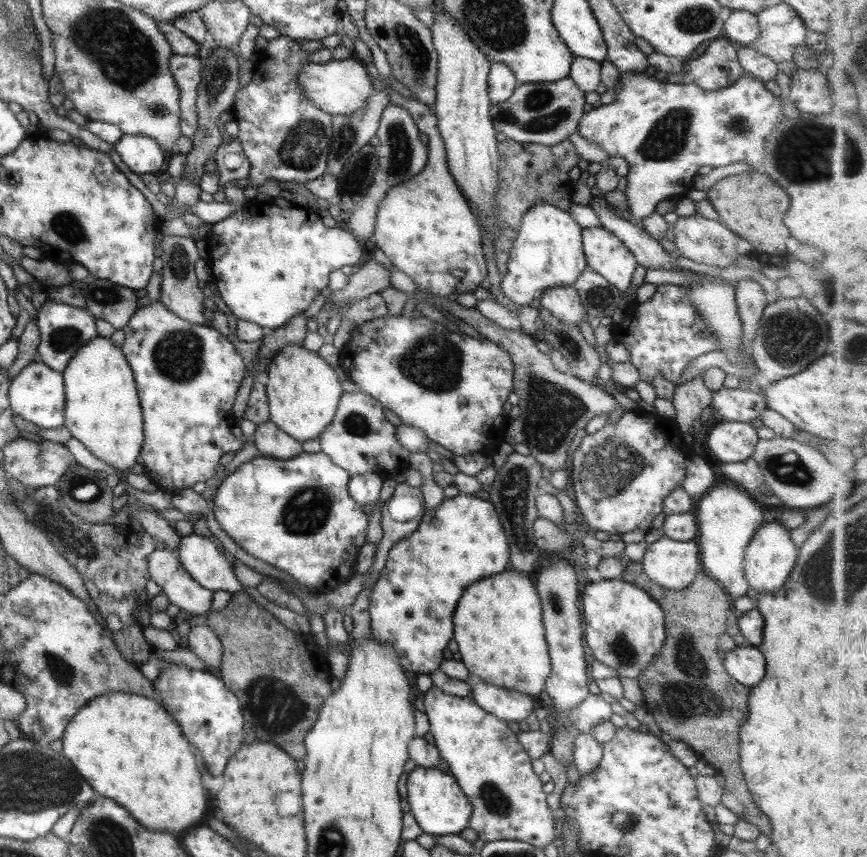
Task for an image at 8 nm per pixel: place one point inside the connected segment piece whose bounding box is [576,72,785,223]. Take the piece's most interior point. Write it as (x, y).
(664, 131)

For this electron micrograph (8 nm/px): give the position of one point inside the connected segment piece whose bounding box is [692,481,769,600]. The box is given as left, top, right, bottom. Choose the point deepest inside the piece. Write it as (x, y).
(727, 517)

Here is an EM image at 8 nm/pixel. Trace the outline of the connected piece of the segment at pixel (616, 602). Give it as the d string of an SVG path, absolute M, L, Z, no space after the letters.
M587 581L581 595L583 605L583 636L596 661L617 672L617 678L633 678L661 650L665 640L664 615L660 606L641 588L622 581Z

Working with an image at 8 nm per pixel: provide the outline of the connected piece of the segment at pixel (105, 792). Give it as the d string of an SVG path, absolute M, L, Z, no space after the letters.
M112 692L97 695L90 698L74 715L69 719L69 722L65 725L62 737L62 749L60 753L69 760L73 765L73 768L87 781L87 784L91 786L95 795L103 796L105 798L111 798L119 806L122 806L141 826L149 828L149 830L177 832L177 834L183 834L183 830L187 830L189 827L195 827L201 824L202 814L205 812L205 794L203 794L203 786L201 786L201 780L199 775L199 768L197 768L197 762L195 762L195 756L191 753L192 749L189 746L189 742L182 735L180 726L169 716L168 712L163 708L160 701L156 698L142 697L138 694L129 694L126 692Z

